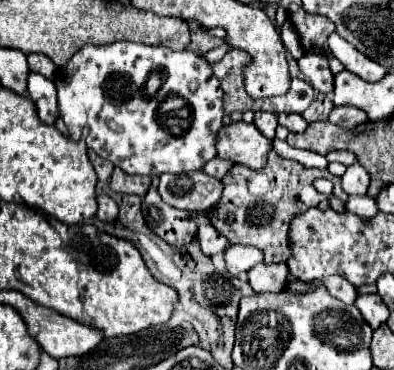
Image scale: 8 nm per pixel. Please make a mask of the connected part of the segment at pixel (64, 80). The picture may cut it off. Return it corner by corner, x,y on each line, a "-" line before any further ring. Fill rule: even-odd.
116,42
116,44
108,44
108,46
84,46
82,50
78,50
72,60
58,68
52,76
56,88
58,88
58,110
60,110
60,116
64,118
66,122
66,128
70,132
70,138
74,140
84,140
86,146
90,150
94,150
100,158
104,160
110,160
114,166
122,168
126,174
164,174
164,172
172,172
172,174
180,174
180,172
192,172
192,170
200,170
202,164
206,164
208,160
212,160
216,156
216,132
218,128
222,126
222,118
224,118
224,112
222,112
222,88
218,84
218,78
214,76
214,72
210,70
210,66
206,64
206,60
198,54
194,54
192,50
180,50
180,52
174,52
170,48
162,48
162,46
146,46
146,44
136,44
136,42
-
152,72
164,72
166,78
164,78
164,102
166,98
170,96
180,96
184,100
184,104
174,104
170,106
168,110
162,110
164,104
162,102
162,94
156,94
156,96
148,96
146,94
146,80

